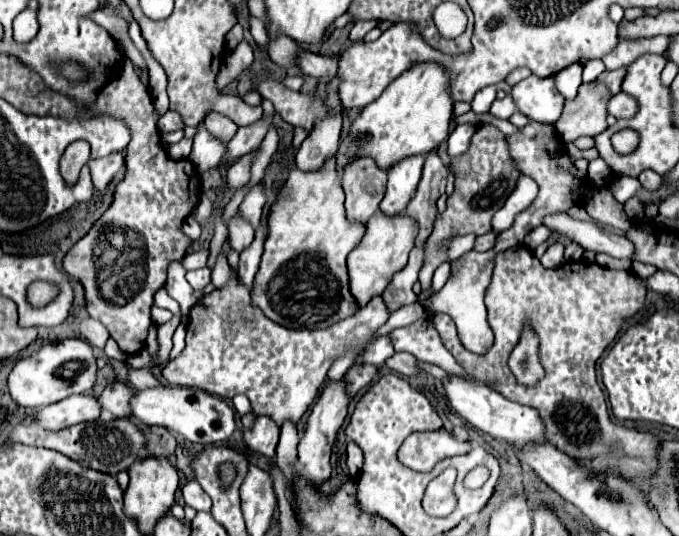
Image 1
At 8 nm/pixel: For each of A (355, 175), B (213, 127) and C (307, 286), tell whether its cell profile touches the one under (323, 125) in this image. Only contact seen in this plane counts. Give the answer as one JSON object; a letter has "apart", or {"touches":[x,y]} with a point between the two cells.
{"A":"apart","B":"apart","C":{"touches":[318,169]}}

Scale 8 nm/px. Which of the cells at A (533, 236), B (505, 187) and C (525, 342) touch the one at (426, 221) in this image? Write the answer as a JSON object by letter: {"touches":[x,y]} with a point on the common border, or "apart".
{"A":"apart","B":{"touches":[432,229]},"C":"apart"}

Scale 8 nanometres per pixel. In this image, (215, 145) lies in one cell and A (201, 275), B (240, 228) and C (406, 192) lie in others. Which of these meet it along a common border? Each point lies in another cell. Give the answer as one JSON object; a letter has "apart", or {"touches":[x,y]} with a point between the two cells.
{"A":"apart","B":"apart","C":"apart"}

